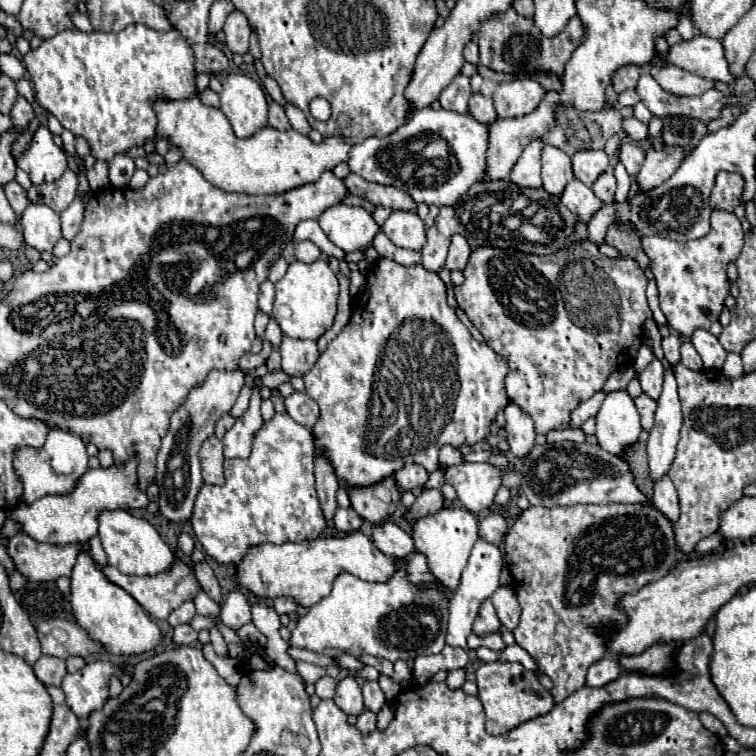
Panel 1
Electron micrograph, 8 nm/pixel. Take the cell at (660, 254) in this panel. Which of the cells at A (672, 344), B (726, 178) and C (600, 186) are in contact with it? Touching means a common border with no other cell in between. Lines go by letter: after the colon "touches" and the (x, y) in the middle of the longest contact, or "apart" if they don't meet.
A: touches (678, 335)
B: touches (723, 210)
C: apart

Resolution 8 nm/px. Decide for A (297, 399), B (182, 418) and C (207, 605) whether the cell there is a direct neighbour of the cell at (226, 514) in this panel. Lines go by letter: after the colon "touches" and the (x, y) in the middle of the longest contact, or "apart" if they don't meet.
A: touches (298, 422)
B: touches (194, 503)
C: apart

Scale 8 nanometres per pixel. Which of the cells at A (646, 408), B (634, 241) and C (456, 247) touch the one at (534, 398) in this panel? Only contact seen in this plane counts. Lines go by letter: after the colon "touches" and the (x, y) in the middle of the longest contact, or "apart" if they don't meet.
A: apart
B: touches (634, 260)
C: touches (468, 259)

